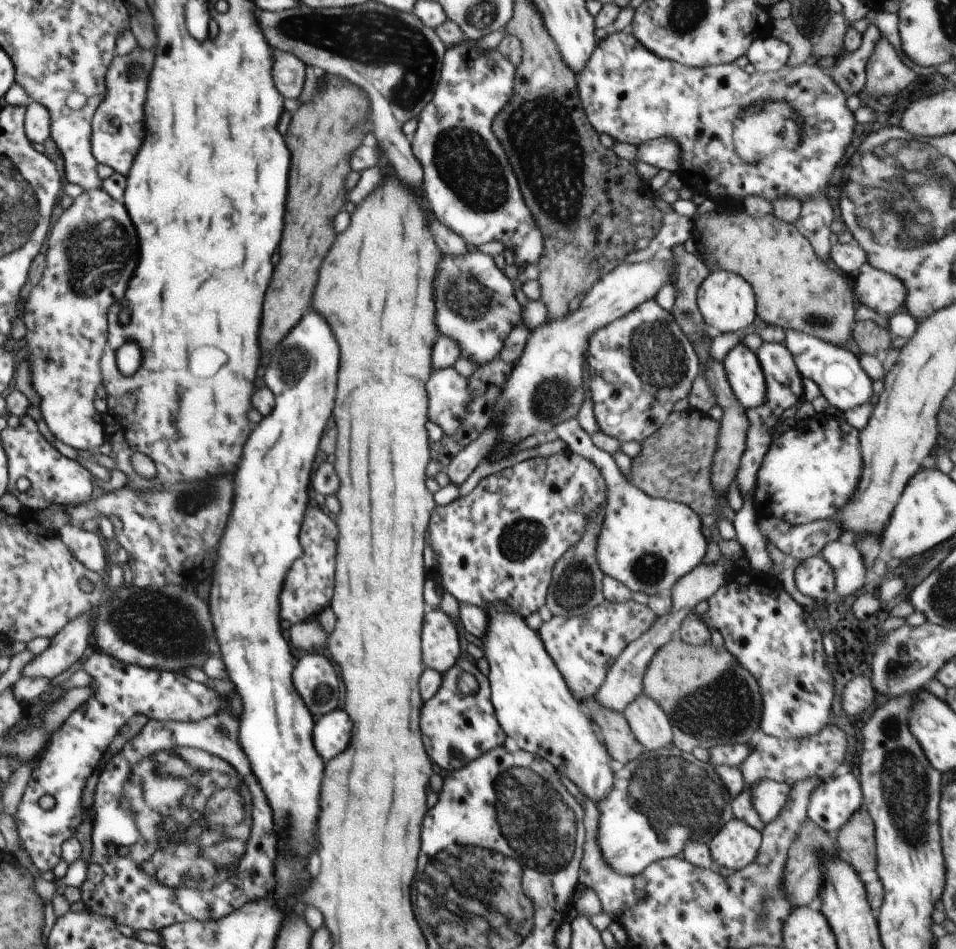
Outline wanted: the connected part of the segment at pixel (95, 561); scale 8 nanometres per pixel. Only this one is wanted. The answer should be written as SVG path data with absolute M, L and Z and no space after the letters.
M70 523L62 527L58 531L58 535L70 552L87 569L103 573L108 563L100 536L97 536L95 532L86 531L83 527L72 526Z

